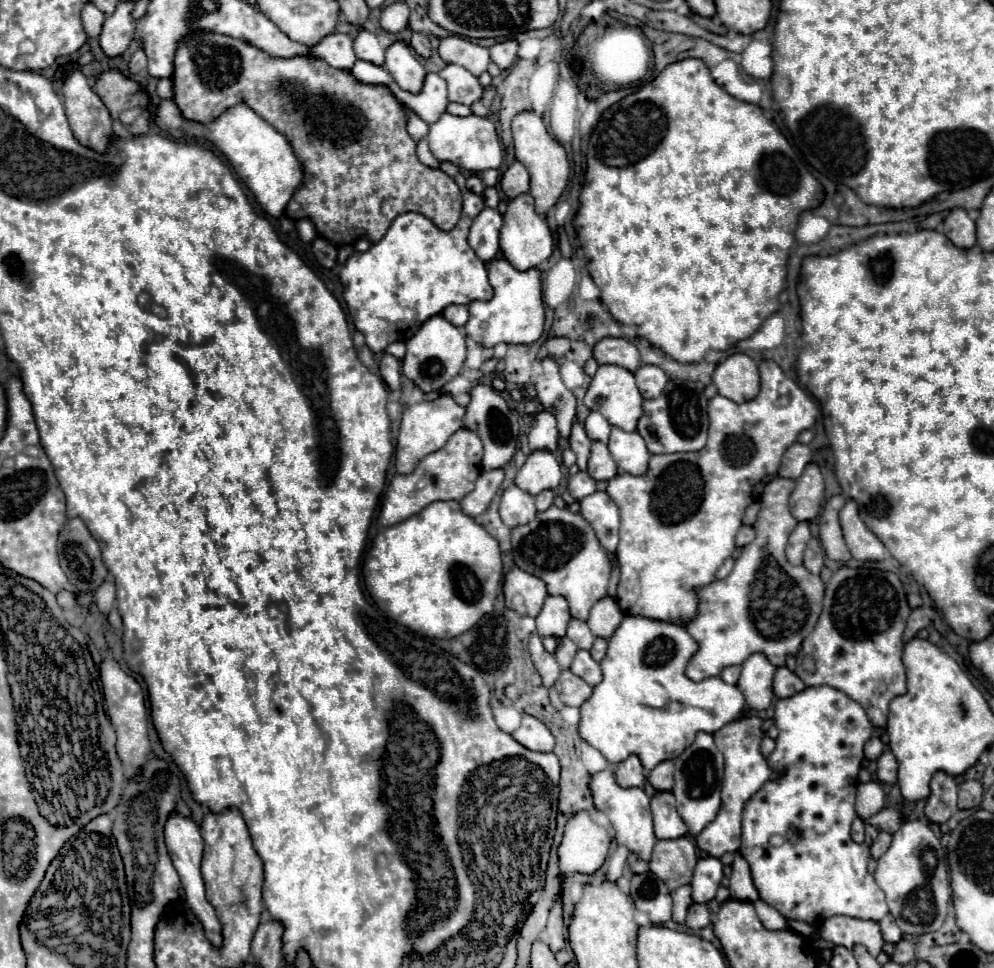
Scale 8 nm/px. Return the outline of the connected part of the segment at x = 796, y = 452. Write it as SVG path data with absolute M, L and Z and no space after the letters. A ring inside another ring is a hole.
M796 442L796 444L792 444L792 446L788 448L788 452L784 452L778 476L796 480L796 478L802 474L802 470L806 468L806 464L808 464L810 460L812 460L812 452L810 452L810 448L808 448L806 444Z

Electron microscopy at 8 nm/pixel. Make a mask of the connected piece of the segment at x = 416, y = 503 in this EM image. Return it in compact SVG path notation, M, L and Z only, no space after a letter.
M460 428L450 436L444 448L428 454L418 462L412 474L396 474L384 494L382 508L378 514L378 524L394 526L408 516L414 516L428 504L436 500L462 500L468 492L472 492L478 474L482 472L482 444L476 432L470 428Z

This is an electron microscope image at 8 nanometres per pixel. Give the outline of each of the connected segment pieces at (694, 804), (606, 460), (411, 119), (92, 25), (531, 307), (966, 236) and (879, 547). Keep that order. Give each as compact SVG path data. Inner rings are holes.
M700 732L696 740L674 760L676 764L676 784L672 788L672 794L676 796L676 806L686 822L692 836L700 834L706 824L710 824L718 810L720 810L720 786L722 786L722 772L724 772L724 758L720 750L714 744L712 734Z
M594 440L590 446L590 458L588 458L588 474L594 480L610 480L618 474L616 462L608 452L608 446Z
M406 109L406 111L406 130L408 130L408 134L418 142L420 138L424 138L424 136L428 134L428 124L424 124L424 122L420 120L420 116L409 109Z
M86 4L84 6L84 10L82 10L82 24L84 24L84 30L86 30L86 34L90 38L98 38L100 36L104 18L106 18L106 14L100 12L94 4Z
M498 258L490 262L488 278L494 288L494 298L488 302L476 300L470 304L470 318L468 318L468 324L464 324L464 334L486 348L492 348L500 342L506 342L506 344L536 342L544 330L540 272L534 268L520 272L508 260Z
M962 208L950 210L944 220L944 234L956 248L972 248L976 244L976 224Z
M852 498L846 500L844 508L840 510L840 524L846 546L856 560L884 560L886 556L884 544L860 520L856 502Z

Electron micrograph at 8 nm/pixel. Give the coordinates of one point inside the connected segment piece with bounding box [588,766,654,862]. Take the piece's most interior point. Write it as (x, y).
(628, 809)

